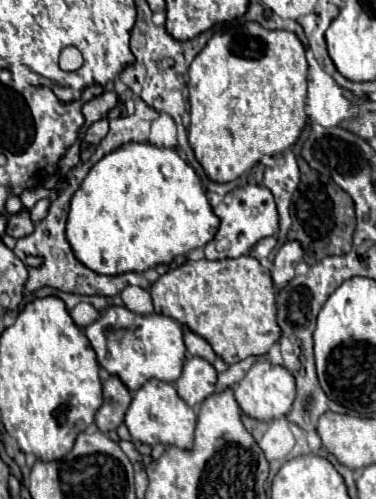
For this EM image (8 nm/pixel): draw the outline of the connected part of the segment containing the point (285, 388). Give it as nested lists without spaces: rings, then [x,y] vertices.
[[[260,359],[250,367],[246,377],[240,383],[236,383],[234,395],[236,395],[240,409],[248,417],[254,417],[258,421],[272,421],[276,417],[290,413],[294,397],[296,397],[296,385],[294,385],[292,373],[286,367],[272,365],[268,359]]]

